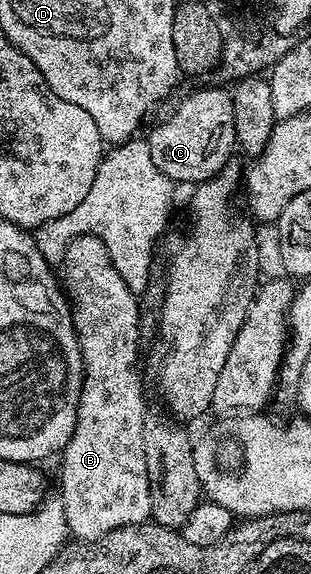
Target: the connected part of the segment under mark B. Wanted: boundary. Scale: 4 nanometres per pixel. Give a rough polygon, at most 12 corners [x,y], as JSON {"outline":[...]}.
{"outline":[[65,248],[85,374],[60,453],[70,537],[152,517],[138,297]]}

